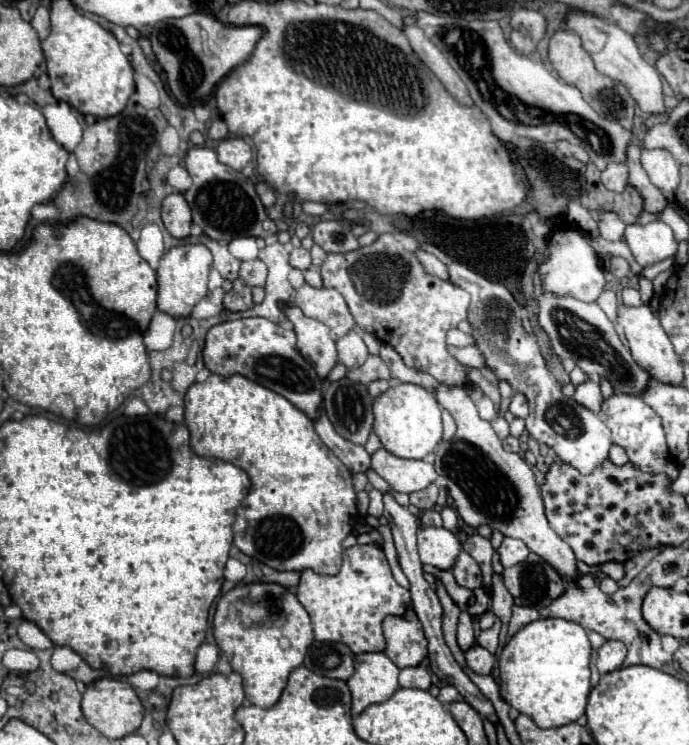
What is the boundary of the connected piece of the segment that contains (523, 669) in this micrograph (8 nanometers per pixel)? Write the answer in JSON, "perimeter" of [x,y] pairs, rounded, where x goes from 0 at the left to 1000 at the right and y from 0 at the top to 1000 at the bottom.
{"perimeter":[[[781,830],[752,846],[723,883],[726,926],[731,940],[755,958],[769,961],[784,977],[836,969],[851,950],[856,929],[856,875],[851,846],[827,832]]]}

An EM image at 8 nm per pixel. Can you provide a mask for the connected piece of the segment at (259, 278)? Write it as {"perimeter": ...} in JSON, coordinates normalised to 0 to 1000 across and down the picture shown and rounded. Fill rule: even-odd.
{"perimeter":[[[380,349],[351,352],[351,357],[348,357],[348,373],[351,373],[360,384],[383,384],[386,370],[389,370],[389,360],[383,357]]]}

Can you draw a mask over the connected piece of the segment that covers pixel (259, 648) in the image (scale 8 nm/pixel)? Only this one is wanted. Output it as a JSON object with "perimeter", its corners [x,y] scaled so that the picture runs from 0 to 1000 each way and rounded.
{"perimeter":[[[348,784],[316,805],[311,856],[337,899],[351,907],[363,945],[395,950],[418,915],[418,905],[438,891],[456,851],[447,821],[418,789],[406,784]]]}

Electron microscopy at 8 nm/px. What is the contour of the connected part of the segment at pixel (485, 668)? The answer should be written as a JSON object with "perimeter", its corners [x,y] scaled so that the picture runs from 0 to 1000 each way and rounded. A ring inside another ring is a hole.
{"perimeter":[[[691,864],[691,867],[685,867],[676,875],[676,891],[691,905],[711,905],[714,902],[714,894],[717,894],[717,881],[705,870],[700,870],[700,867]]]}

